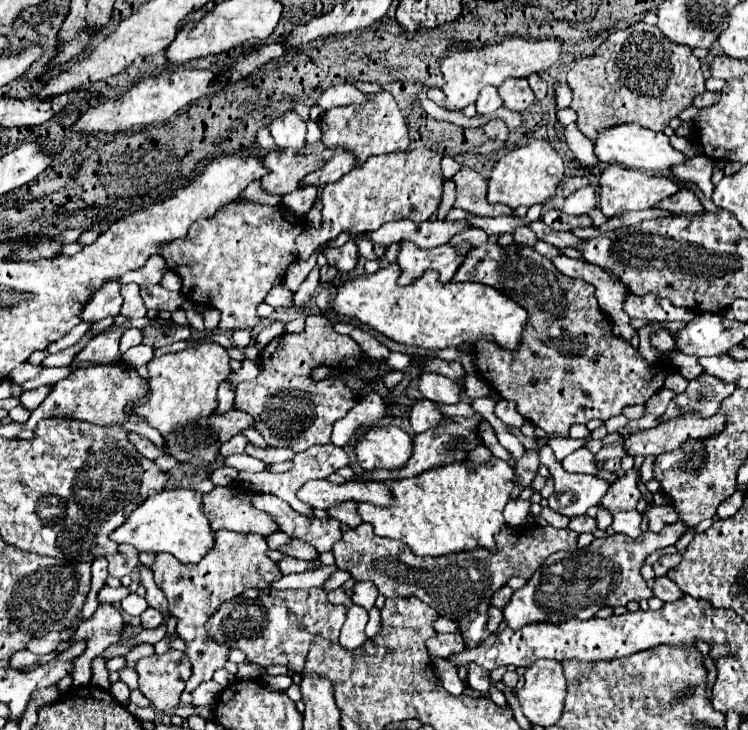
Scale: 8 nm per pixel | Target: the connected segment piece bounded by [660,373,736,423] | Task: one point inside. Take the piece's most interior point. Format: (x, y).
(705, 393)

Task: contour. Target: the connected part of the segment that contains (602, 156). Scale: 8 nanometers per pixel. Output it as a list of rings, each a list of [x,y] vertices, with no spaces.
[[[622,123],[610,129],[598,131],[598,137],[594,139],[594,155],[602,163],[616,163],[616,165],[624,165],[630,169],[650,171],[650,173],[668,171],[670,167],[686,161],[686,157],[670,145],[664,133],[654,133],[650,129],[644,129],[638,123]]]

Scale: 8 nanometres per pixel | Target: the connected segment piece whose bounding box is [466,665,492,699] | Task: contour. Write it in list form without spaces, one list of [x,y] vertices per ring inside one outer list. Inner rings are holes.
[[[474,665],[474,667],[476,667],[478,671],[468,671],[468,681],[466,681],[466,685],[468,685],[470,689],[474,689],[474,691],[478,691],[478,693],[482,693],[484,697],[490,699],[490,695],[488,695],[488,691],[490,691],[490,687],[492,687],[490,673],[484,671],[484,669],[480,669],[478,665]]]

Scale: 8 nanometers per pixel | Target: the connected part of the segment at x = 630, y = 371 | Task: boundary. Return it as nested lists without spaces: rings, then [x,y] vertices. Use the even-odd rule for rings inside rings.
[[[488,241],[466,255],[452,281],[480,281],[528,311],[520,345],[514,351],[488,339],[480,339],[474,347],[478,377],[490,383],[502,399],[512,401],[524,419],[548,433],[536,439],[536,449],[528,449],[516,463],[512,499],[532,485],[540,467],[536,453],[548,439],[568,437],[570,427],[576,423],[584,425],[590,419],[606,421],[612,415],[620,415],[626,405],[644,405],[646,399],[662,389],[668,367],[664,363],[646,363],[638,349],[616,337],[596,303],[592,285],[562,275],[548,257],[520,245],[500,247]]]

